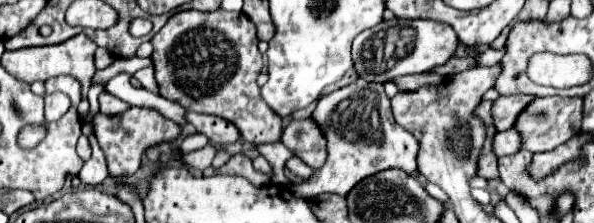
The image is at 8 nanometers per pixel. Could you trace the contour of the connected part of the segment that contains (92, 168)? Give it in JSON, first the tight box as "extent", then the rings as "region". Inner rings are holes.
{"extent":[79,135,109,185],"region":[[[91,135],[89,141],[91,141],[91,147],[93,147],[93,155],[83,165],[79,177],[81,177],[81,183],[85,183],[85,185],[99,185],[109,175],[109,169],[107,169],[107,161],[103,157],[103,149],[99,147],[97,139]]]}

